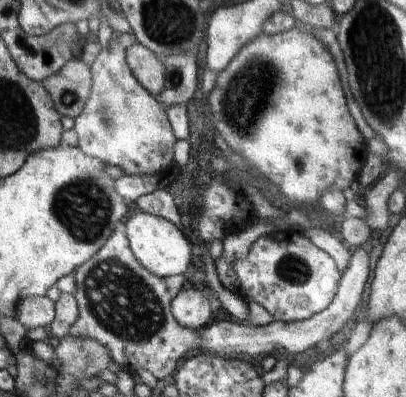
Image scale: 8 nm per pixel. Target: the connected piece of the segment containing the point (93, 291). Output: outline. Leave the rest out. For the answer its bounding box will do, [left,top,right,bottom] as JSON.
[69,227,370,379]

